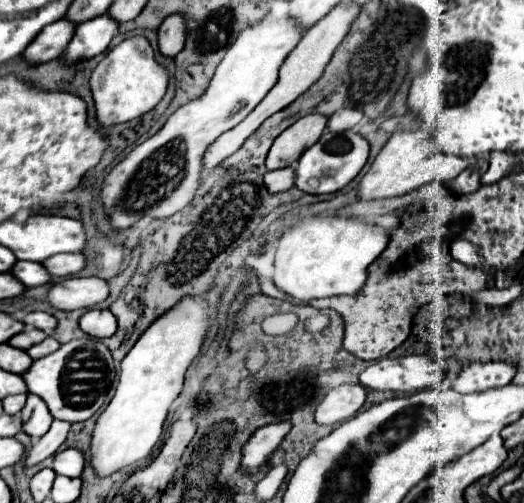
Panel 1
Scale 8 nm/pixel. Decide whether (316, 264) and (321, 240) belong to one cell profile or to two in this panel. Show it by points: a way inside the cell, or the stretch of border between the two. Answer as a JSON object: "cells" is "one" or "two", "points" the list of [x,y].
{"cells":"one","points":[[323,253]]}

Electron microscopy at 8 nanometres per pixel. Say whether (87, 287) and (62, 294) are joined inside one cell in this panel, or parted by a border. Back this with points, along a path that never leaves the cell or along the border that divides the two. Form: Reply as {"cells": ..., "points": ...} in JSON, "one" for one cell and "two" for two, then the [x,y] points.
{"cells":"one","points":[[74,294]]}

